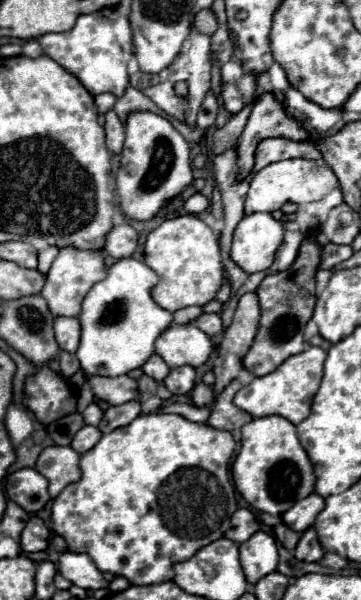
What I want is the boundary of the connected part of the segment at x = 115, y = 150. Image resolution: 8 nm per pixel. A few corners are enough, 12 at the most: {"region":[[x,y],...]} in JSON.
{"region":[[112,110],[106,112],[106,148],[120,154],[124,126]]}

